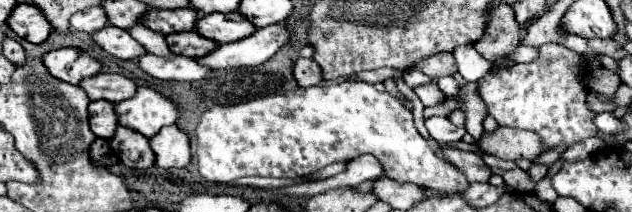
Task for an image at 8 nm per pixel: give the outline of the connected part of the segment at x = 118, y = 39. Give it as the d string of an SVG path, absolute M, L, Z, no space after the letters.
M106 25L98 33L92 33L92 39L98 47L102 47L106 53L118 59L136 59L138 55L146 53L142 45L138 45L138 41L134 41L126 29L118 29L112 25Z

